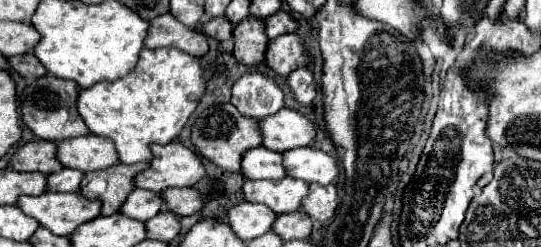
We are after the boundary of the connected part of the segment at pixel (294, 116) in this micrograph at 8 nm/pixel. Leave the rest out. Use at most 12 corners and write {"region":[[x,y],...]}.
{"region":[[296,110],[260,120],[264,146],[312,146],[316,126]]}

